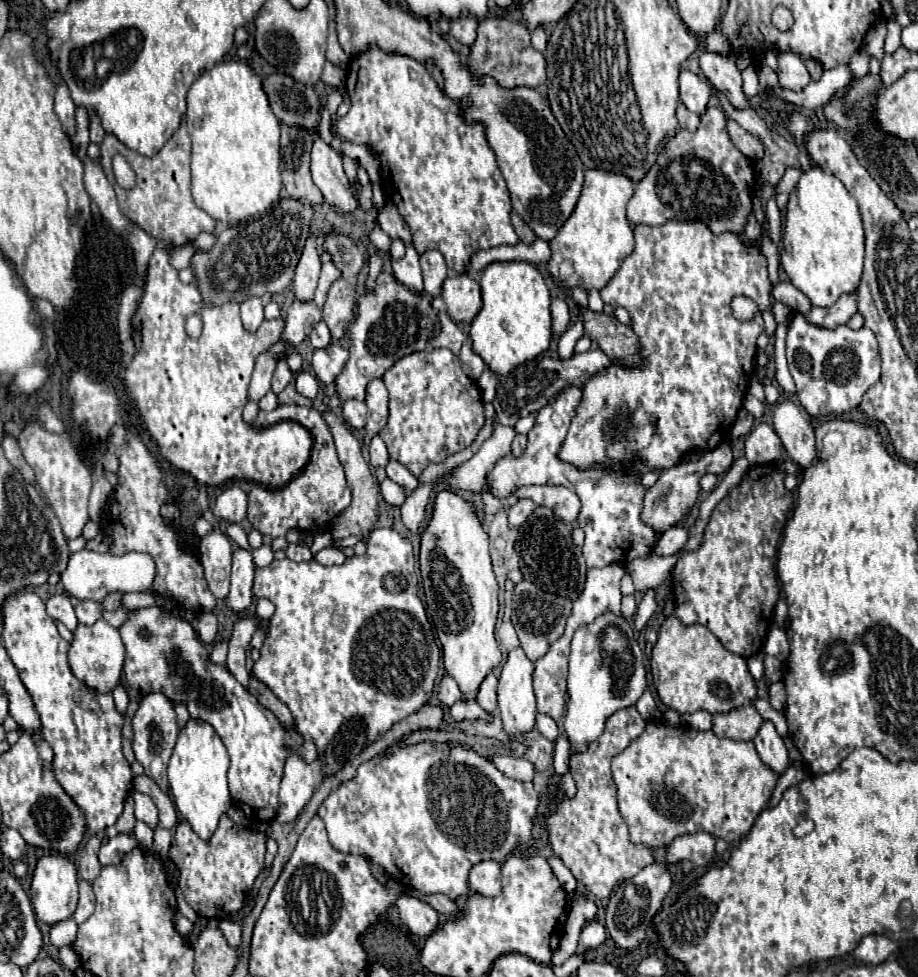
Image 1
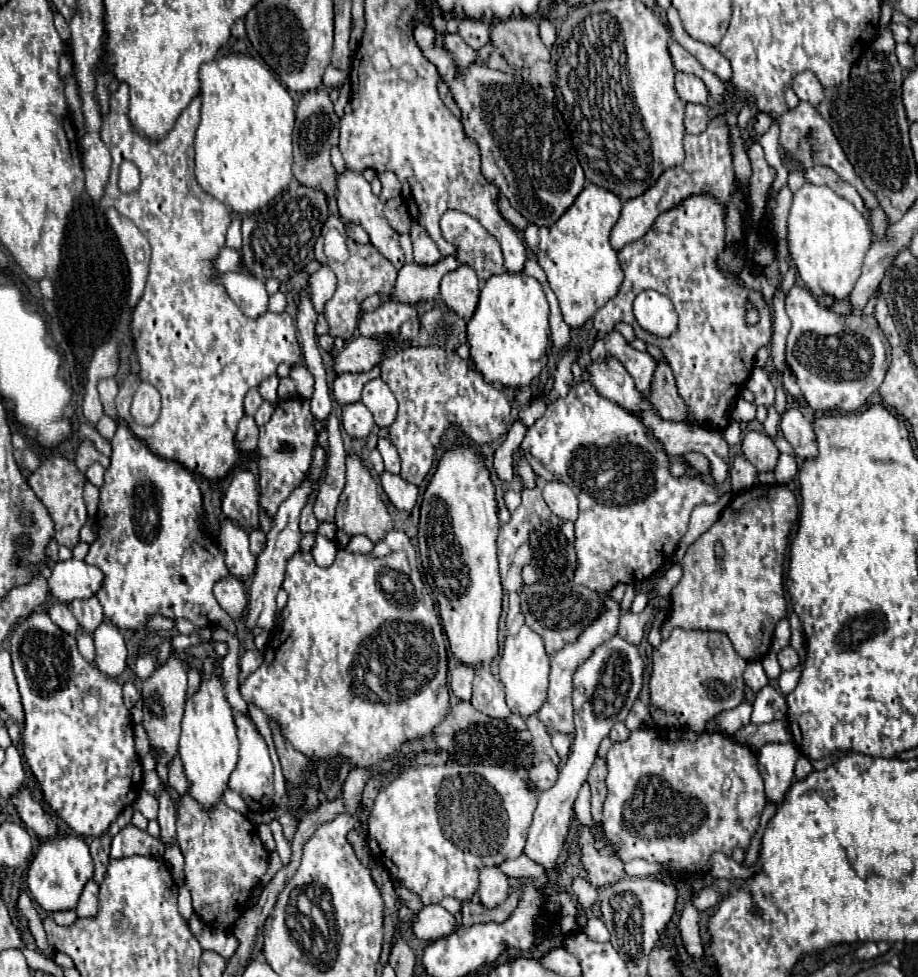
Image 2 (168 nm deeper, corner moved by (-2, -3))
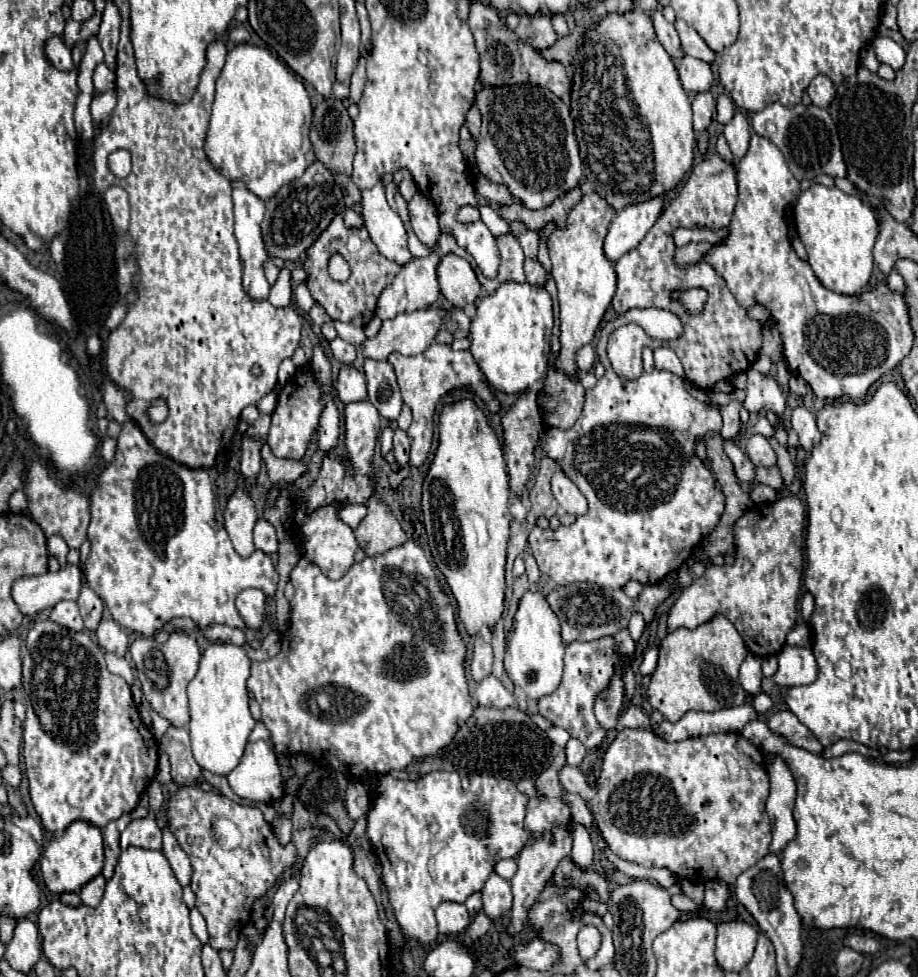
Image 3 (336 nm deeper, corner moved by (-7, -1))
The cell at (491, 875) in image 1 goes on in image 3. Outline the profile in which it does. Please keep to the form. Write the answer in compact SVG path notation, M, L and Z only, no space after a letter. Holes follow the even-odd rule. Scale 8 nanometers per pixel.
M495 872L485 882L481 894L483 894L483 910L491 920L499 920L511 910L511 902L513 902L511 886Z

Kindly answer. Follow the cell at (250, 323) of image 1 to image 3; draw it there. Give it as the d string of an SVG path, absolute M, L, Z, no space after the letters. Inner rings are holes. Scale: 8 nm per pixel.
M241 180L231 182L233 188L233 202L235 202L235 236L239 242L239 252L241 252L241 260L243 260L243 288L245 292L255 298L255 300L263 300L269 296L269 282L265 278L265 262L267 262L267 250L263 244L263 234L261 234L261 220L263 220L263 212L265 212L265 202L259 200L259 196L255 196Z

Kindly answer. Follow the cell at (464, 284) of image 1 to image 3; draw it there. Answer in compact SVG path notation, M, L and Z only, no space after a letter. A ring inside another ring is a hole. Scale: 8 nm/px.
M455 254L441 256L437 268L437 280L443 296L455 306L463 308L467 304L477 302L481 296L481 284L471 268L471 264Z

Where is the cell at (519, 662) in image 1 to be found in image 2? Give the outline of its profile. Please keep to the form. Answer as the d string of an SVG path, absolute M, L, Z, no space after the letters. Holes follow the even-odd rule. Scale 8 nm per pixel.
M522 626L518 636L506 638L504 650L502 650L502 660L500 660L500 682L504 684L506 704L512 714L528 718L540 710L540 706L546 700L548 672L550 672L548 654L544 650L542 638L536 632L532 632L528 626Z

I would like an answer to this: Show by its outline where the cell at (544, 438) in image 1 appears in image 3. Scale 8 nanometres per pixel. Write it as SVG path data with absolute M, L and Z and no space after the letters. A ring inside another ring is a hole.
M661 308L633 310L607 322L597 342L599 360L607 370L605 376L597 382L595 388L587 390L583 414L573 428L549 428L545 432L541 440L545 454L563 468L563 472L577 484L589 502L589 512L579 516L571 526L559 526L557 530L543 530L535 526L529 534L529 546L541 574L555 580L557 584L595 582L607 588L621 588L629 580L637 580L643 586L659 584L667 574L679 570L685 564L697 544L703 544L703 540L719 524L725 510L725 496L717 486L713 472L695 456L695 446L701 436L721 430L723 422L719 410L693 398L683 380L671 372L643 372L639 380L631 382L619 378L611 368L605 346L609 334L629 322L639 324L645 332L649 332L651 338L679 338L683 334L681 320L669 310Z

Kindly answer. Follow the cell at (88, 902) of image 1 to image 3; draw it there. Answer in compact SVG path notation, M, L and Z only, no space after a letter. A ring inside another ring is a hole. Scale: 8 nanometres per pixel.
M99 874L79 890L81 902L87 904L87 906L97 906L103 898L103 890L105 890L105 878Z

